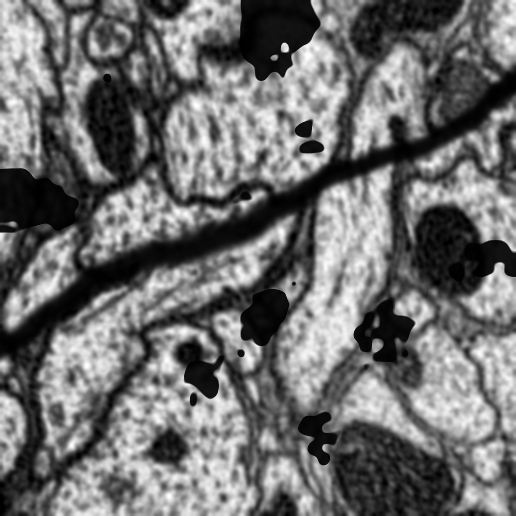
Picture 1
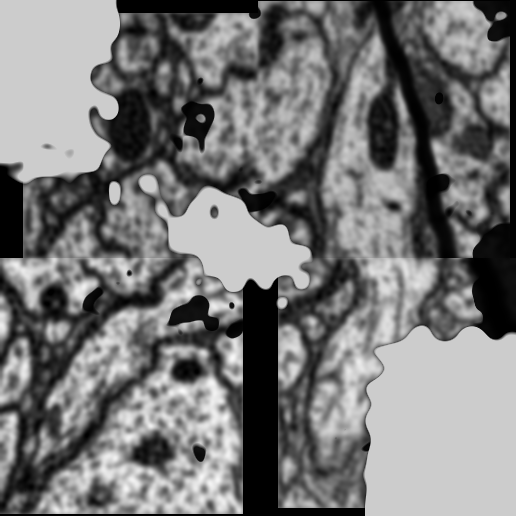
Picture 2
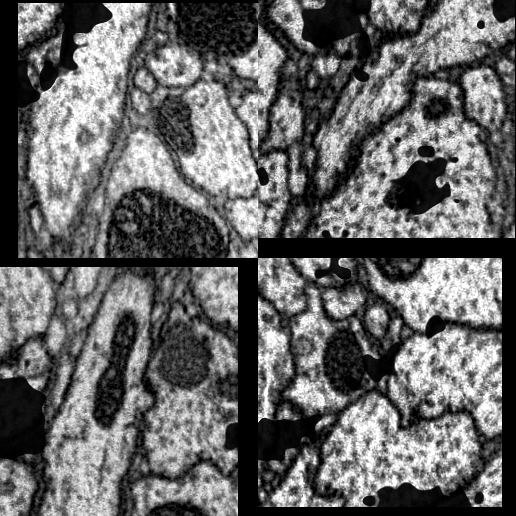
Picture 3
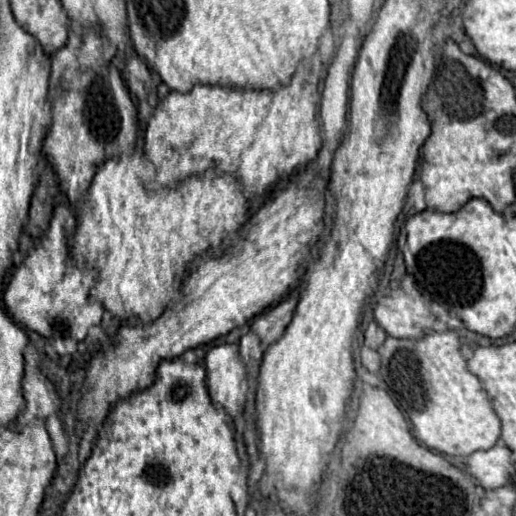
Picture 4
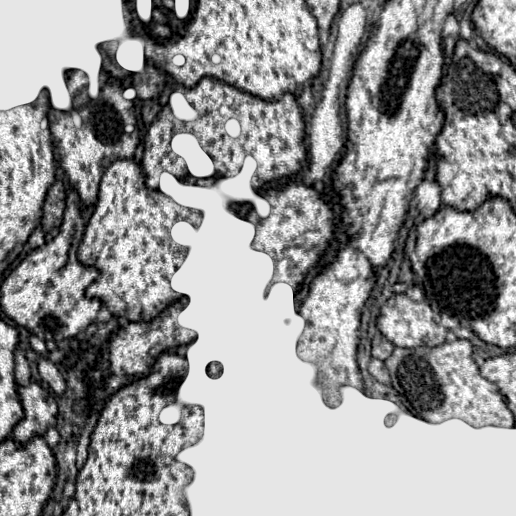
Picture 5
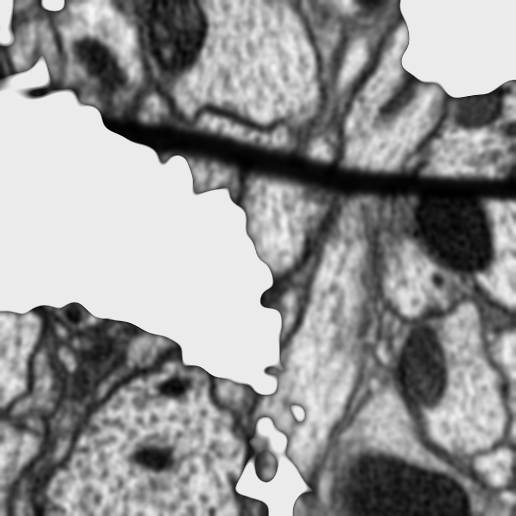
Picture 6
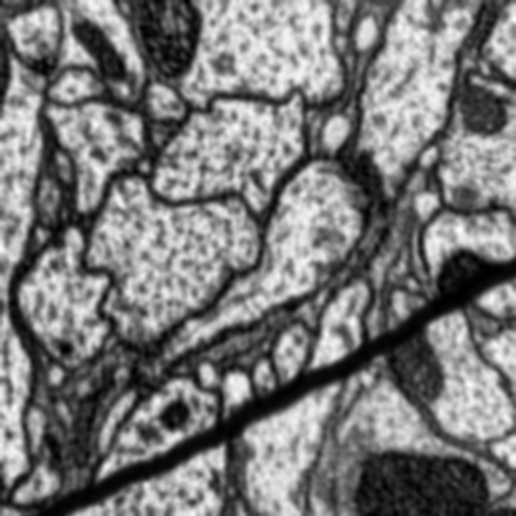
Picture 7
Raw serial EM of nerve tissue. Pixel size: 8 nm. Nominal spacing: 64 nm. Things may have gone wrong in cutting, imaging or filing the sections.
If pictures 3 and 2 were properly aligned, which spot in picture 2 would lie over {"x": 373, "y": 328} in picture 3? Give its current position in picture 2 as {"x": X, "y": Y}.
{"x": 161, "y": 91}

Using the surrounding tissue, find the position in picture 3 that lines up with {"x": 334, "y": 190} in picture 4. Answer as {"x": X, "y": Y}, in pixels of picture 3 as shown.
{"x": 51, "y": 452}

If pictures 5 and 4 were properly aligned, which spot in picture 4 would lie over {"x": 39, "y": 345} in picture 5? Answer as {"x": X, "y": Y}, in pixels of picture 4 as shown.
{"x": 50, "y": 350}

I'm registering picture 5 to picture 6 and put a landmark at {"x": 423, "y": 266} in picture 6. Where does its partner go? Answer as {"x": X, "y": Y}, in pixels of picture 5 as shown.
{"x": 422, "y": 312}

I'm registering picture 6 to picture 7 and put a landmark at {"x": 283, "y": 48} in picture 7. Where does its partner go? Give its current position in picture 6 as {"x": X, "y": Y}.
{"x": 271, "y": 80}

